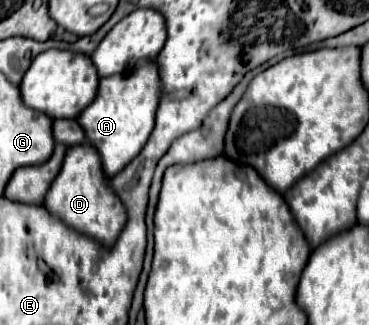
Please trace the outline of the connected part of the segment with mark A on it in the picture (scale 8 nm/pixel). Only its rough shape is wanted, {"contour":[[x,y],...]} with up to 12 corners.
{"contour":[[155,61],[103,77],[77,117],[117,175],[155,125]]}

